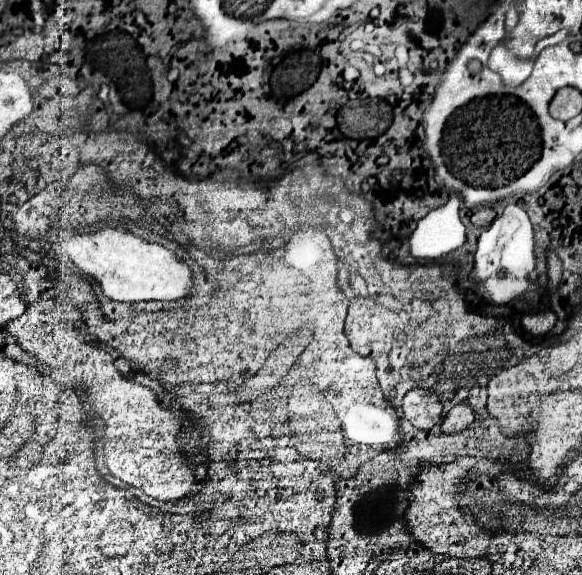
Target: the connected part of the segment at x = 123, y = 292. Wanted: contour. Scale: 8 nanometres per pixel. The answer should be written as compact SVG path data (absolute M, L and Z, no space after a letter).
M106 227L88 235L66 233L58 243L58 251L70 257L80 271L94 277L100 283L102 293L114 301L178 301L186 297L192 287L190 267L176 259L170 249L148 243L124 229Z

